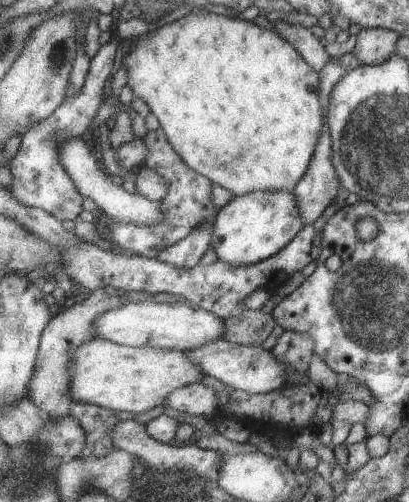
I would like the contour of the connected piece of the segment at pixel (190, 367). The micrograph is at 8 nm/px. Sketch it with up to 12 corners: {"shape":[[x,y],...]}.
{"shape":[[90,340],[72,396],[145,414],[205,370],[187,350]]}

